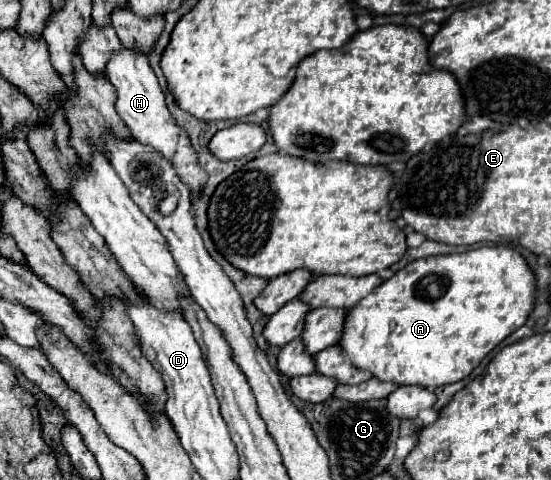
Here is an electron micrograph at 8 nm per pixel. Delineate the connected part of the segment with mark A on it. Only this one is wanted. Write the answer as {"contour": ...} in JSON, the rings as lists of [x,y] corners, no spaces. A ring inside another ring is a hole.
{"contour":[[[504,245],[416,259],[346,311],[338,347],[354,367],[370,371],[372,377],[382,381],[428,389],[456,383],[470,375],[500,341],[526,323],[534,307],[534,289],[534,275],[524,257]]]}

